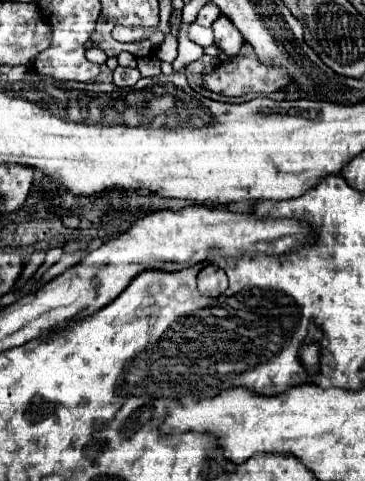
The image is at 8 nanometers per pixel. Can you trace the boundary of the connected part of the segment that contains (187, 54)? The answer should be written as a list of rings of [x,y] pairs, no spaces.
[[[182,25],[182,39],[180,39],[180,47],[178,47],[178,57],[176,57],[176,61],[172,63],[174,71],[184,69],[188,63],[198,61],[198,59],[204,55],[202,47],[198,47],[198,45],[192,43],[190,39],[186,39],[186,27],[188,27],[188,25]]]

